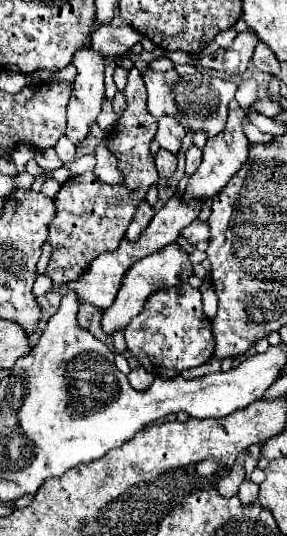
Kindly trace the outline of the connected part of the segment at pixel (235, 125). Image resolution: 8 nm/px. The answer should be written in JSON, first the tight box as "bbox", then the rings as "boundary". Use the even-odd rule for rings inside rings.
{"bbox":[186,101,250,201],"boundary":[[[230,101],[228,105],[228,123],[226,123],[226,129],[222,133],[218,133],[216,137],[208,139],[206,147],[202,149],[204,157],[202,157],[202,163],[200,167],[196,169],[196,173],[190,177],[188,181],[188,187],[186,187],[186,201],[190,199],[210,199],[212,195],[216,195],[228,181],[230,177],[246,163],[248,159],[248,149],[250,149],[250,141],[248,137],[244,135],[244,123],[248,121],[248,113],[238,105],[238,101]]]}

